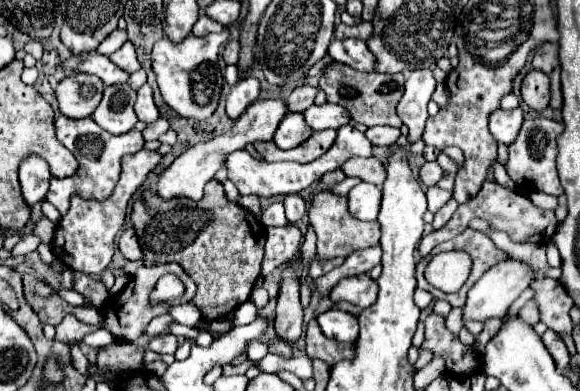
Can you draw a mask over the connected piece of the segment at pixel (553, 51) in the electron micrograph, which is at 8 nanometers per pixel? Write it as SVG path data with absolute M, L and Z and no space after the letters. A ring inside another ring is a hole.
M542 43L536 53L534 53L534 59L532 59L532 65L534 69L538 71L544 71L546 75L558 65L558 43Z

